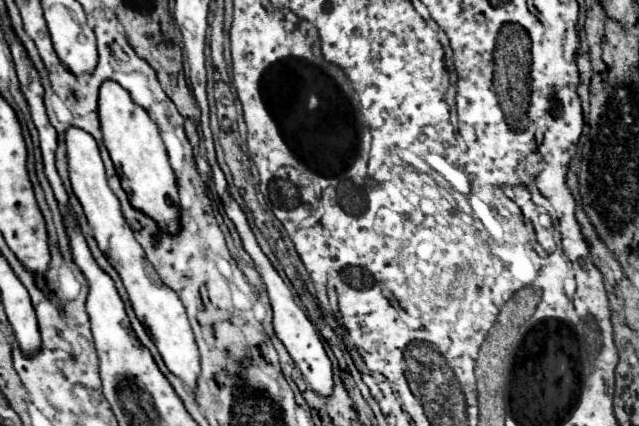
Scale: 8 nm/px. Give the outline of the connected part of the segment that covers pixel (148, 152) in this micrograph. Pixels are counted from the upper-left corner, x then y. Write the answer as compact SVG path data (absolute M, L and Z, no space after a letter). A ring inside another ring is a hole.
M110 79L100 85L98 115L100 115L104 145L114 161L116 173L122 181L122 187L126 189L130 197L130 203L136 209L142 209L146 215L154 217L160 231L176 233L180 229L176 177L168 163L166 147L162 143L156 123L150 119L150 115L140 105L132 101L130 93L120 83L110 81ZM166 199L172 199L172 203L168 203Z

